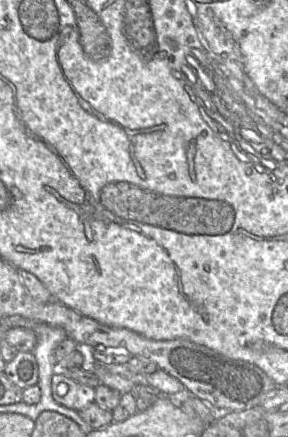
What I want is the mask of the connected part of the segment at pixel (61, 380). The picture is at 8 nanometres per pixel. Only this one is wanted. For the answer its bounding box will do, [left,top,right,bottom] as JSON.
[52,373,95,411]

